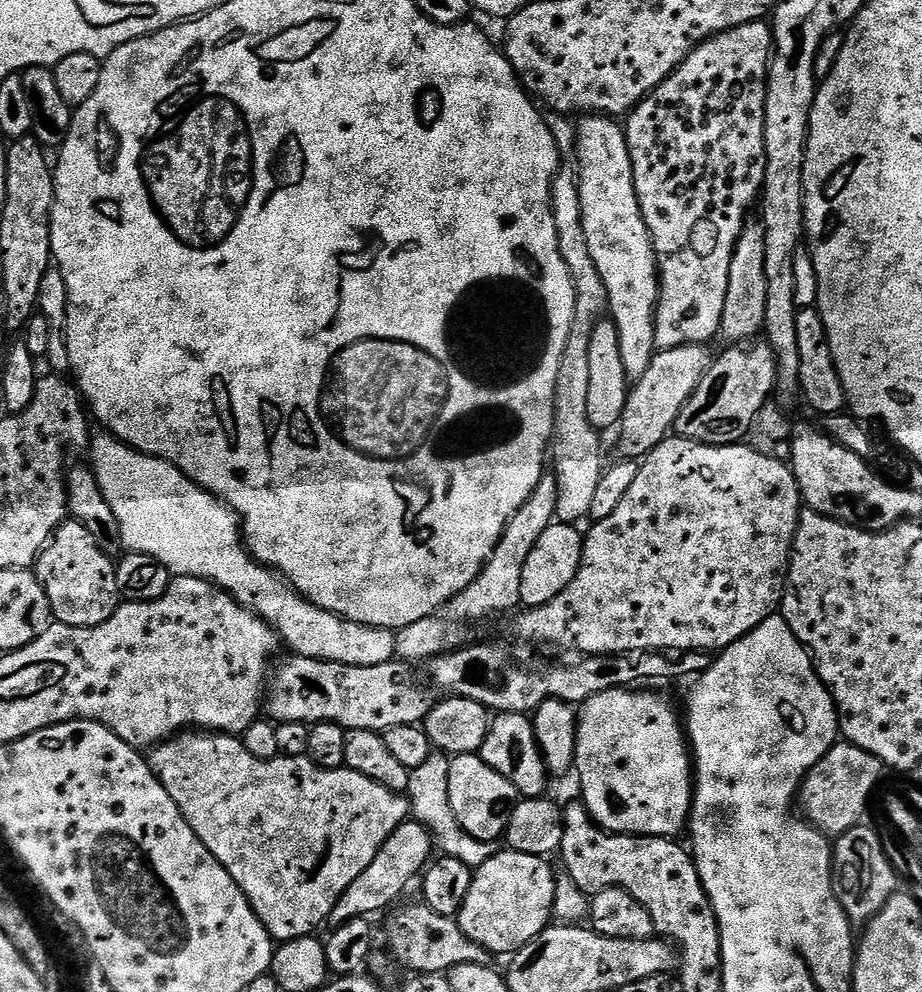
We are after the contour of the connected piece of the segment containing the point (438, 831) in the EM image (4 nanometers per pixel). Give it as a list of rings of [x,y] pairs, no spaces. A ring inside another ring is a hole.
[[[433,754],[422,762],[422,766],[411,769],[412,777],[408,783],[407,797],[410,801],[411,819],[423,824],[434,837],[435,847],[440,856],[458,858],[468,868],[481,868],[498,850],[495,843],[486,840],[475,840],[454,818],[454,810],[450,810],[450,766],[449,757],[444,754]]]

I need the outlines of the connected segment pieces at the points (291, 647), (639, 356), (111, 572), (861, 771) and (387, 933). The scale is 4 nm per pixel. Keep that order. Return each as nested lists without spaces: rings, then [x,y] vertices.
[[[111,434],[103,435],[91,437],[90,467],[98,478],[98,486],[102,486],[102,494],[106,494],[106,502],[110,502],[110,510],[114,510],[124,548],[128,552],[146,554],[162,562],[162,566],[166,566],[166,570],[173,577],[202,578],[218,585],[223,592],[231,594],[242,607],[269,624],[289,653],[326,662],[342,662],[346,666],[378,666],[389,663],[396,656],[396,632],[393,629],[368,628],[365,624],[343,620],[333,612],[309,604],[287,580],[249,556],[242,539],[240,517],[218,497],[198,487],[168,460],[149,456],[147,452],[139,452],[137,448],[129,448],[124,441]]]
[[[588,114],[583,117],[584,121],[576,124],[576,150],[574,153],[574,167],[580,177],[580,201],[582,202],[582,230],[586,230],[586,246],[590,246],[590,258],[594,258],[594,266],[598,266],[598,274],[608,291],[608,308],[611,319],[616,321],[618,326],[618,342],[622,346],[622,366],[626,366],[626,374],[629,381],[635,382],[646,374],[646,366],[650,366],[652,357],[657,351],[654,330],[656,329],[656,303],[660,300],[660,278],[656,267],[656,251],[652,245],[650,234],[646,230],[646,222],[642,218],[642,210],[638,206],[638,194],[634,190],[634,170],[630,162],[630,150],[626,142],[626,134],[623,127],[611,116],[597,116]]]
[[[71,518],[52,535],[36,560],[34,571],[42,590],[46,590],[46,598],[50,598],[52,619],[57,624],[93,628],[106,622],[122,603],[113,557],[98,550],[98,542],[90,538],[86,526]]]
[[[837,742],[804,776],[798,793],[798,808],[803,819],[829,838],[857,827],[868,808],[868,799],[880,780],[882,765],[866,750],[847,742]]]
[[[423,902],[412,904],[409,908],[399,908],[389,911],[383,917],[384,940],[393,958],[402,967],[409,968],[409,973],[447,974],[454,966],[489,963],[488,951],[478,946],[478,942],[466,938],[459,919],[438,914]]]

